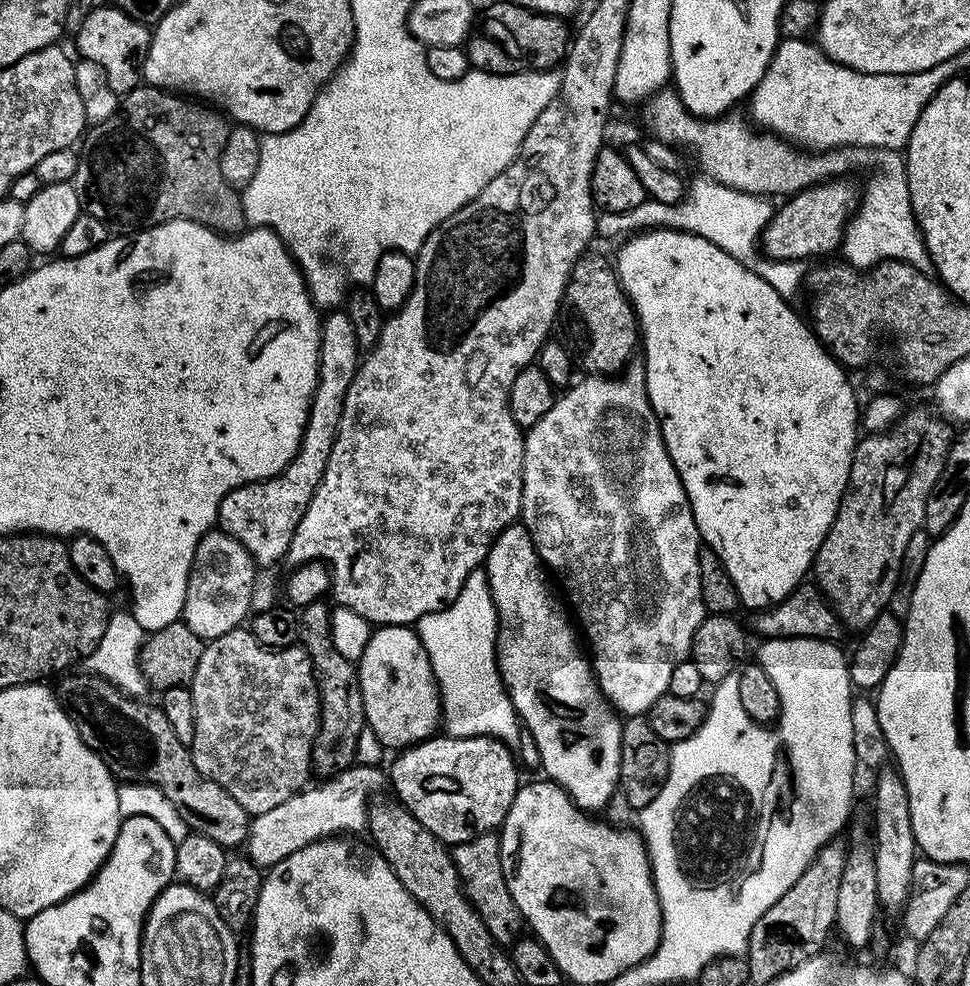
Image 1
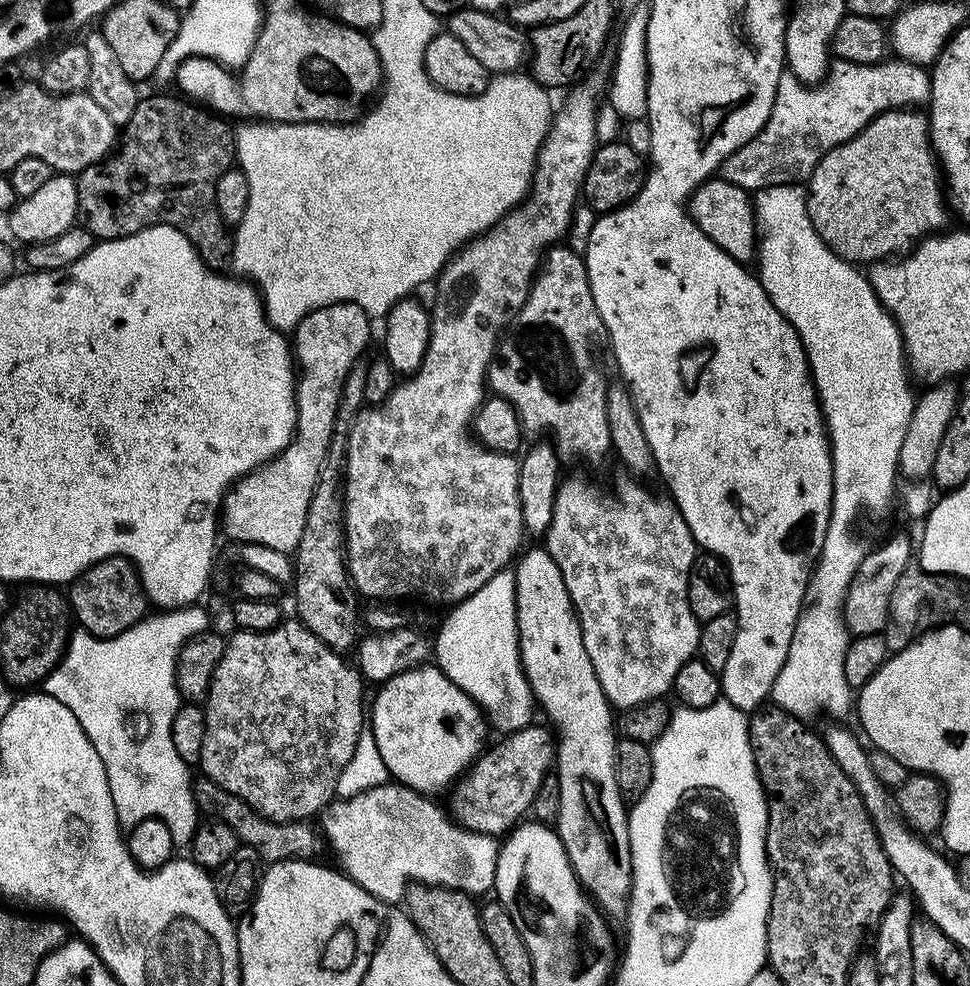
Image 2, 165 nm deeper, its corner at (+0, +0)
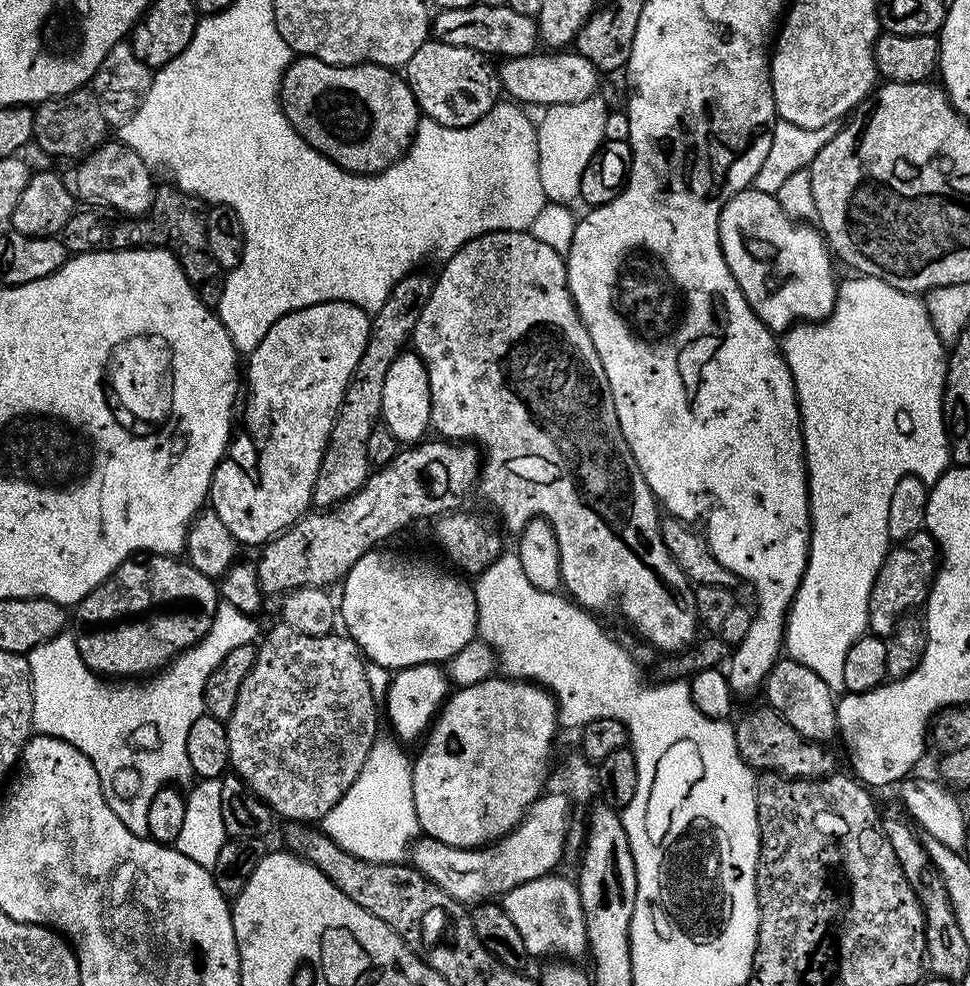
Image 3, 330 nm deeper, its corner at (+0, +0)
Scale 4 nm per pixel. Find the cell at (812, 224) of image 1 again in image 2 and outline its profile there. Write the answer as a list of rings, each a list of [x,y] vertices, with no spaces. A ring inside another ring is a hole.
[[[920,110],[881,112],[860,133],[825,154],[806,184],[810,189],[808,213],[814,230],[818,230],[822,242],[826,242],[830,250],[857,266],[903,257],[925,236],[939,233],[945,227],[948,212],[950,216],[942,187],[942,169],[928,138],[928,117]]]

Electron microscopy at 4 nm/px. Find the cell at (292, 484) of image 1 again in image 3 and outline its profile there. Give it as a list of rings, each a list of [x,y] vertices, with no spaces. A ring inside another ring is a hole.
[[[345,300],[322,302],[314,306],[306,306],[302,310],[294,310],[290,314],[278,318],[278,322],[274,322],[274,326],[270,326],[266,338],[262,338],[262,342],[258,342],[258,346],[254,346],[254,350],[247,353],[246,395],[242,400],[242,408],[244,404],[244,425],[241,428],[239,425],[238,431],[231,437],[228,451],[224,453],[224,457],[218,462],[216,469],[212,471],[212,491],[210,493],[211,508],[218,514],[218,518],[222,518],[222,522],[226,522],[226,530],[230,530],[230,534],[234,534],[234,538],[241,545],[256,544],[255,546],[263,546],[267,544],[279,532],[285,532],[295,520],[299,520],[313,507],[312,491],[314,490],[314,482],[318,478],[318,470],[322,466],[322,458],[328,445],[330,430],[334,426],[334,418],[338,414],[342,398],[346,394],[346,386],[352,381],[354,366],[358,366],[358,358],[362,358],[362,350],[366,350],[368,331],[371,325],[369,313],[363,312],[361,308],[350,302]]]

